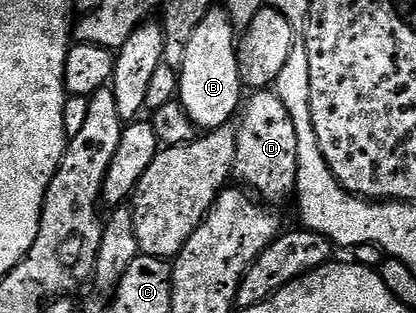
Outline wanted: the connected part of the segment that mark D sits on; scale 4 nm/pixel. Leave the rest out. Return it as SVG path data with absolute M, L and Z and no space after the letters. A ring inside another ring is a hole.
M256 90L249 96L252 97L249 100L247 97L236 128L232 176L240 179L237 181L265 205L277 206L287 200L289 203L296 191L298 178L298 137L294 131L294 118L290 118L286 106L282 106L282 98L278 98L275 91Z

